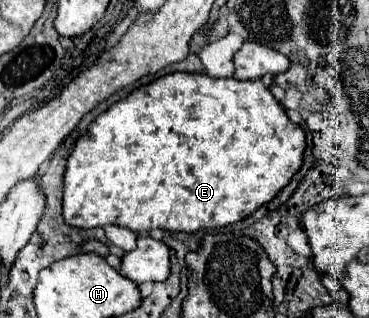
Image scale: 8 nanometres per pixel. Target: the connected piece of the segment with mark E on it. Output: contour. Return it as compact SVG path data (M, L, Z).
M245 42L233 60L235 60L235 78L239 78L239 80L235 80L235 78L211 78L207 74L171 72L171 74L165 74L165 76L133 90L125 100L113 104L107 112L99 114L87 126L85 134L77 140L77 144L67 160L67 170L63 176L63 220L65 220L65 224L77 226L77 228L95 228L95 226L117 224L117 226L125 226L133 232L149 232L153 228L171 230L171 232L197 232L199 228L221 228L221 226L233 224L237 220L243 220L249 214L253 214L259 206L273 200L277 196L277 192L283 186L287 186L291 176L303 164L305 132L299 124L289 120L283 106L273 98L273 94L263 86L263 82L255 80L255 78L261 78L267 72L271 72L271 74L285 72L289 68L289 60L281 52L267 48L259 42Z

